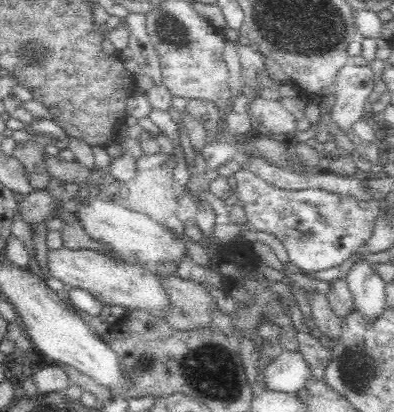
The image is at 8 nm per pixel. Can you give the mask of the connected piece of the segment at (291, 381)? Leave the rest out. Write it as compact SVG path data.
M283 352L261 375L261 389L281 394L296 394L311 375L300 352Z

